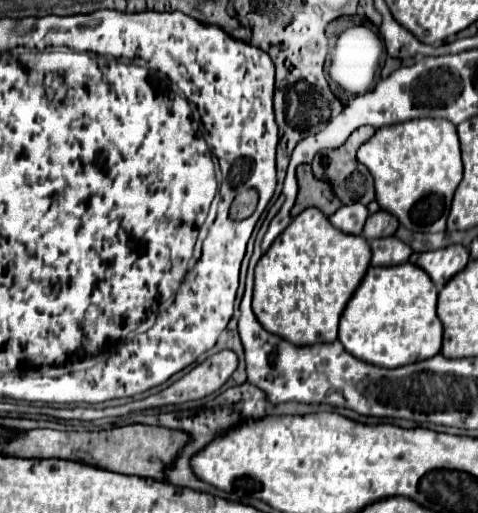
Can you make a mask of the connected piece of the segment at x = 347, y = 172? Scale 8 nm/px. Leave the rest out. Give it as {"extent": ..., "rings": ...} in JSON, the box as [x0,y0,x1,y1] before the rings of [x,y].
{"extent":[312,125,376,205],"rings":[[[370,125],[358,127],[358,129],[346,139],[346,143],[344,143],[342,147],[320,151],[320,153],[314,157],[314,161],[312,161],[314,177],[316,177],[316,179],[326,179],[326,181],[332,185],[336,197],[338,197],[344,205],[348,205],[348,203],[364,203],[364,205],[368,205],[370,201],[374,201],[372,175],[370,175],[370,171],[356,159],[358,147],[360,147],[364,141],[368,141],[368,139],[374,135],[374,131],[376,131],[376,129],[370,127]]]}

